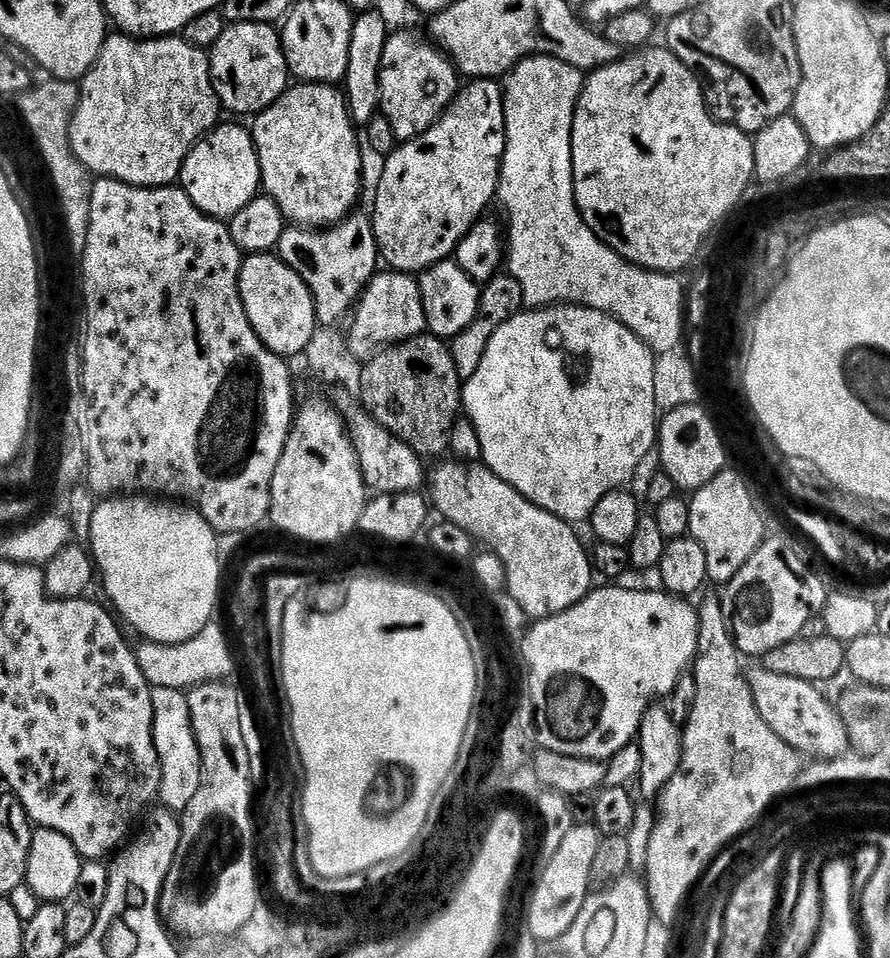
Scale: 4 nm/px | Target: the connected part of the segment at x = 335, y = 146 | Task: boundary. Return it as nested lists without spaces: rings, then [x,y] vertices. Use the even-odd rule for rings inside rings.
[[[293,83],[265,112],[251,121],[250,131],[260,159],[263,195],[278,202],[278,210],[282,210],[289,225],[323,230],[353,215],[355,208],[352,207],[360,196],[360,183],[364,180],[364,156],[360,153],[361,137],[360,140],[356,137],[357,125],[348,110],[345,93],[339,87]]]

